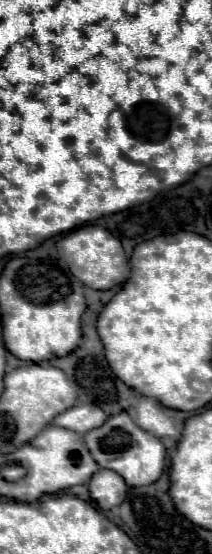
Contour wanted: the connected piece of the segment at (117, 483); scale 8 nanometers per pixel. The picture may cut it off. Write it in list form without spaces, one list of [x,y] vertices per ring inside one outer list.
[[[99,470],[89,482],[89,496],[101,510],[111,510],[125,500],[127,484],[117,476],[117,472]]]

